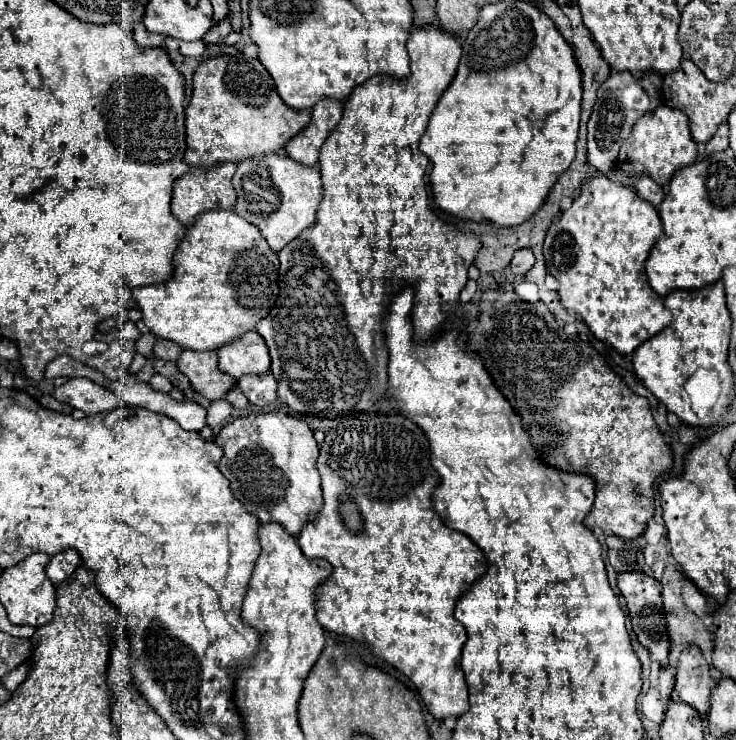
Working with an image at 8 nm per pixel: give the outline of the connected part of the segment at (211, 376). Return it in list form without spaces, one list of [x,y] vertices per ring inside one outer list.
[[[182,349],[176,367],[190,379],[192,389],[208,399],[222,399],[224,393],[236,383],[234,377],[218,369],[216,351]]]

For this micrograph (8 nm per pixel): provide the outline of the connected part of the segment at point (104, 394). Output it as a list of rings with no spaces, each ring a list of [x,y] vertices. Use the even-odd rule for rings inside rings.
[[[84,377],[68,379],[68,383],[52,391],[52,397],[72,405],[74,409],[82,409],[84,413],[102,413],[116,409],[124,403],[114,391],[108,391]]]

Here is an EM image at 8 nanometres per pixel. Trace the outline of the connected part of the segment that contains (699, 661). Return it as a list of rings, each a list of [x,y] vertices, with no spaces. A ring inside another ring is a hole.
[[[686,645],[676,667],[676,691],[684,703],[700,711],[702,719],[706,719],[712,685],[710,667],[702,651],[696,645]]]

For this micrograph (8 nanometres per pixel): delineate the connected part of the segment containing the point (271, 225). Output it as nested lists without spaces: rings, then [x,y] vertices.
[[[264,153],[260,157],[240,161],[238,171],[232,177],[232,185],[238,197],[234,211],[248,223],[254,223],[274,251],[286,247],[316,219],[322,195],[318,165],[302,165],[286,153]]]

